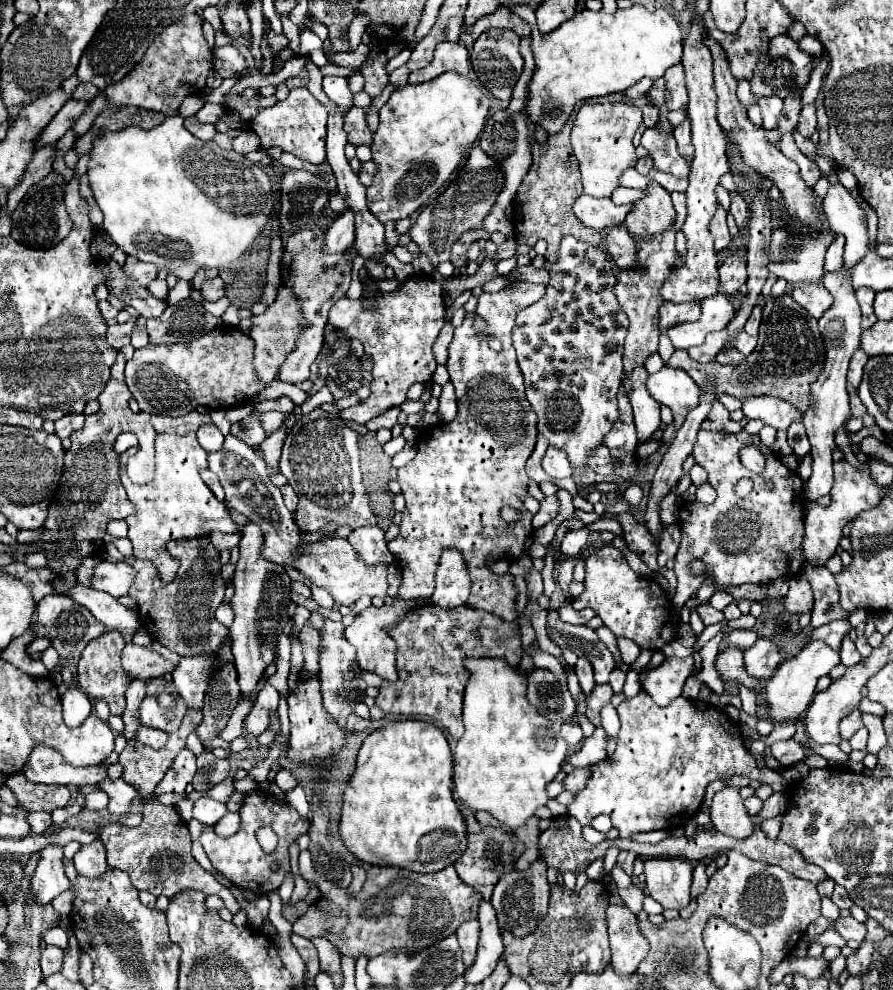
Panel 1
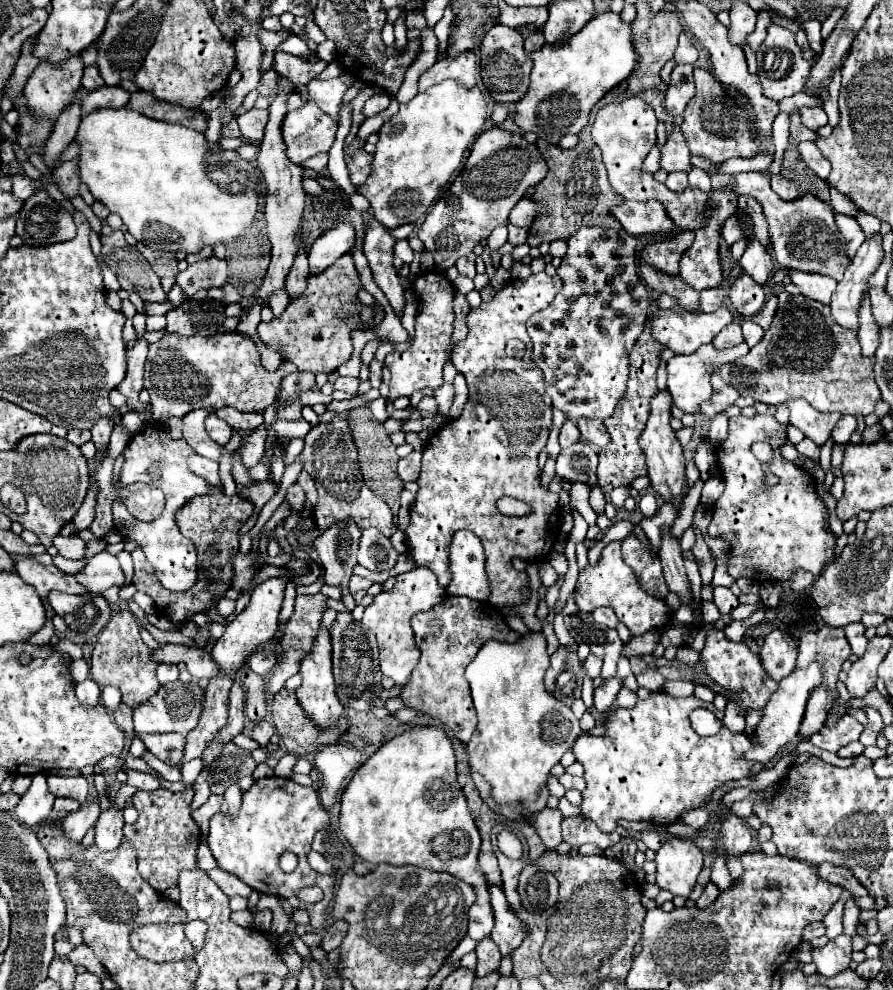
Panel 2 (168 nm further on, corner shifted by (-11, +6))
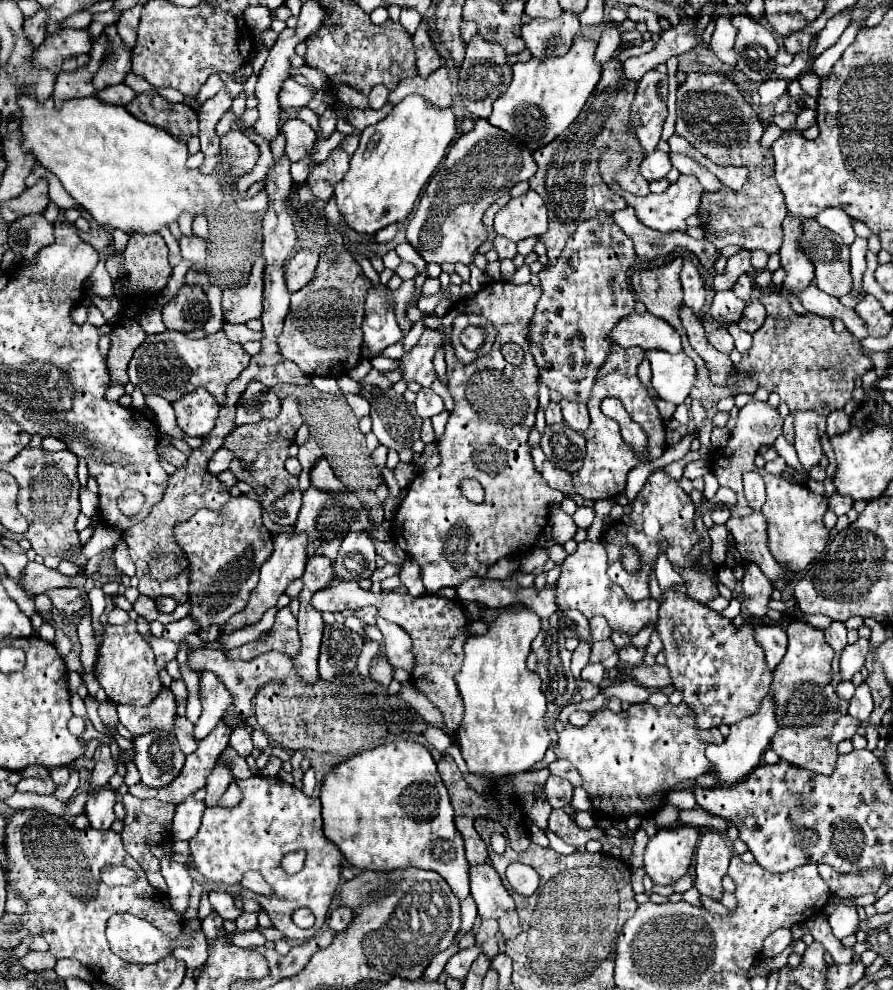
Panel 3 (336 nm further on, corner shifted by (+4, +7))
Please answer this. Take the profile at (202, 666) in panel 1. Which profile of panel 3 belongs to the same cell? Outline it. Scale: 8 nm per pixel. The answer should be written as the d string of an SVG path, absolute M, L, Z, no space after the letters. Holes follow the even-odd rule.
M287 532L277 534L277 536L275 536L275 550L273 550L271 558L261 566L261 580L259 580L257 588L253 590L247 608L245 608L243 612L235 614L235 616L229 620L227 628L225 628L221 634L229 634L229 632L233 632L233 630L239 630L239 628L243 628L243 626L251 626L251 624L259 622L261 616L265 614L265 610L277 604L279 596L287 590L289 582L301 578L301 574L303 574L303 570L305 570L305 562L307 562L307 538L305 538L305 534L297 534L297 532L293 532L293 534L287 534Z

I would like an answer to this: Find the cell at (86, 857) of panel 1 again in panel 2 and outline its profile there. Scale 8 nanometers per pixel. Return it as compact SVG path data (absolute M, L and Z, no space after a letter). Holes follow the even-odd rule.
M106 809L100 813L100 819L96 821L96 847L100 851L114 851L122 843L122 811L120 809Z

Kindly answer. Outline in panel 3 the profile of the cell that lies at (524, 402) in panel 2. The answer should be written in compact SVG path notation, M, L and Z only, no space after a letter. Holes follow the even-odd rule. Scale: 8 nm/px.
M513 282L487 284L471 300L467 300L467 306L463 312L481 314L497 326L499 338L491 354L481 356L469 366L463 366L455 358L451 344L444 346L447 388L455 400L455 410L451 412L449 422L445 426L443 440L439 442L441 464L433 470L417 472L417 476L409 484L409 492L405 500L401 502L395 514L395 530L393 530L395 544L405 554L409 554L419 562L423 572L423 584L429 594L435 594L445 586L457 588L465 578L485 576L487 568L493 566L499 558L511 556L511 554L523 554L531 550L537 544L537 536L547 526L549 506L553 502L563 500L563 492L549 488L543 476L535 470L529 444L527 444L529 430L535 426L535 410L539 404L537 364L533 362L533 356L529 352L529 326L531 326L531 316L539 296L541 296L541 286L531 286L531 284L517 286ZM505 342L515 342L525 350L525 360L519 366L505 362L501 354L501 346ZM465 478L473 478L481 482L485 490L485 500L481 504L473 504L461 496L459 482Z

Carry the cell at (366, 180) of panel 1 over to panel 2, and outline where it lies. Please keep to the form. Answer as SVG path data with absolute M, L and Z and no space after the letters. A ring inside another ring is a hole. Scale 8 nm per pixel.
M364 149L360 151L354 151L350 161L348 161L348 171L350 171L350 179L352 179L352 185L362 185L370 171L372 171L372 155L366 153Z

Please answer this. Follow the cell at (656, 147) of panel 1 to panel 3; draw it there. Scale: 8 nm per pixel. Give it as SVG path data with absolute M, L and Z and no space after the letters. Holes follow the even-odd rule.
M655 150L653 154L645 156L645 160L641 162L641 174L645 180L661 180L669 174L671 170L671 160L667 152L659 152Z

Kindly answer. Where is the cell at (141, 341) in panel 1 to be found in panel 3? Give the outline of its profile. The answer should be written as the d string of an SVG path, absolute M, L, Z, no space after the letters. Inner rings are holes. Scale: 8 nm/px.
M183 236L179 240L181 246L181 256L185 260L195 262L195 268L205 270L205 258L207 258L207 248L205 248L205 240L199 236Z

